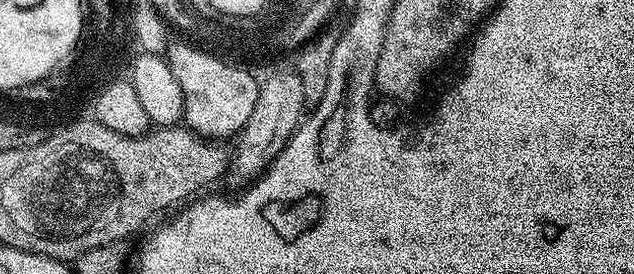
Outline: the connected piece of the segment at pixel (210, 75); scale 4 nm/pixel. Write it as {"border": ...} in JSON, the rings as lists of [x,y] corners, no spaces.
{"border":[[[173,45],[165,51],[164,57],[172,68],[172,76],[176,76],[176,81],[180,83],[180,92],[184,92],[185,125],[201,138],[230,140],[237,136],[247,123],[245,118],[250,114],[255,97],[250,78],[203,54]]]}

